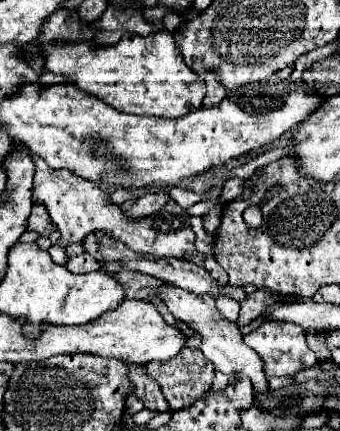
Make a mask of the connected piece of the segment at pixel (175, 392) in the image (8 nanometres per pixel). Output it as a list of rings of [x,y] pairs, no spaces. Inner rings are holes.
[[[183,347],[179,357],[171,359],[171,361],[149,361],[147,373],[161,385],[167,403],[171,405],[173,411],[177,411],[177,409],[183,409],[187,405],[193,405],[199,397],[203,397],[203,393],[209,391],[215,371],[213,371],[213,365],[201,353],[201,349]]]

